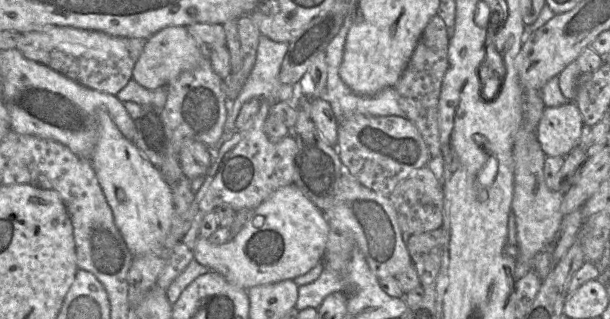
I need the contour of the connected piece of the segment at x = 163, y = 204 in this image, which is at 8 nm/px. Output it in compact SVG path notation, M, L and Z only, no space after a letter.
M98 111L98 121L99 135L91 163L113 212L115 225L134 256L157 252L172 224L171 187L136 144L120 132L106 111Z

